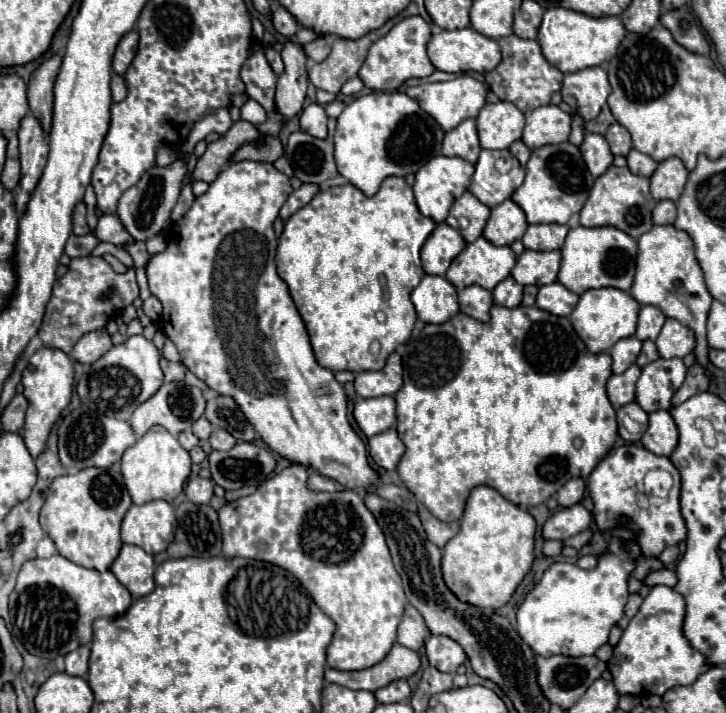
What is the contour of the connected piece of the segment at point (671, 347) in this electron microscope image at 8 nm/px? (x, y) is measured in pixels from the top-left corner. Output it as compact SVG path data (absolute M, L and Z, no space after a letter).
M667 319L655 343L663 359L671 359L671 357L683 359L695 349L695 335L677 319Z

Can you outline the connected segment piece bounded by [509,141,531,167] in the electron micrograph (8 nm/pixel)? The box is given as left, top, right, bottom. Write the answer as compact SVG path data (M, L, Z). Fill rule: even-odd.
M515 141L511 147L509 147L509 151L519 159L519 163L521 163L521 167L525 167L527 165L527 161L529 161L529 155L531 155L531 149L523 143L523 141Z

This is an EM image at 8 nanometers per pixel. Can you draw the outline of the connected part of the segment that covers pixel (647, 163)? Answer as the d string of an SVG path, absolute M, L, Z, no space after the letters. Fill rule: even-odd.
M635 149L627 155L627 163L629 163L629 169L633 173L643 175L643 177L651 177L653 171L657 169L657 163L649 155L645 155L641 151L635 151Z

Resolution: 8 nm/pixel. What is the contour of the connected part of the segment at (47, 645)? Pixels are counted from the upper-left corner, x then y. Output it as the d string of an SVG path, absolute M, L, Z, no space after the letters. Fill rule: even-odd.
M63 555L31 559L21 567L17 585L9 595L9 625L13 637L17 637L31 655L55 659L91 643L91 623L97 617L125 613L131 601L131 593L111 571L99 573L85 569Z

